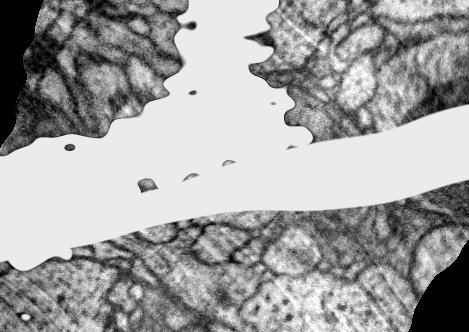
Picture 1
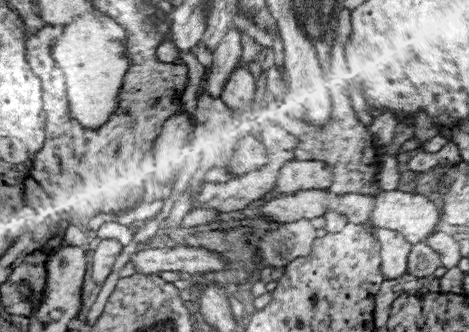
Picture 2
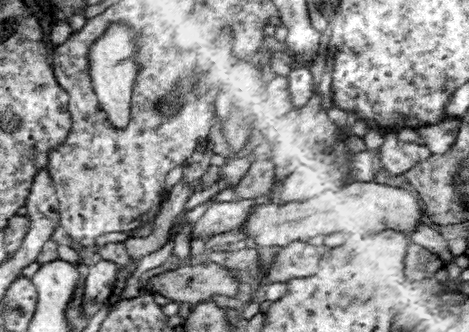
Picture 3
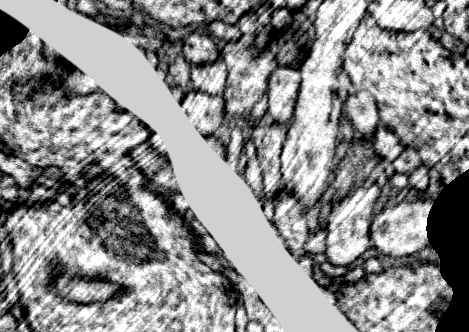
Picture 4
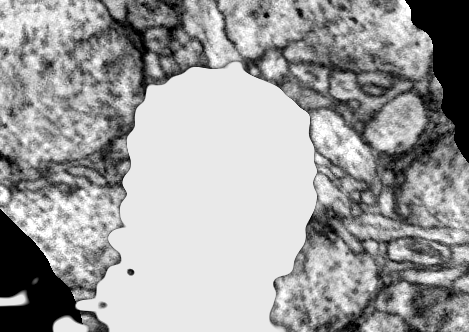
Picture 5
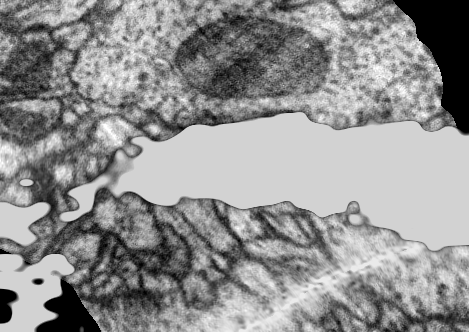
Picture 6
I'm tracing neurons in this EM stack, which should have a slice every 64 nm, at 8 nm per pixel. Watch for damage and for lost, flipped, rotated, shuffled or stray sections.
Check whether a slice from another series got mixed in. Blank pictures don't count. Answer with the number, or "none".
none

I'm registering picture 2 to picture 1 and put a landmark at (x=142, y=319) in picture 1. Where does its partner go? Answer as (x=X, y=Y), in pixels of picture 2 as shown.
(x=431, y=148)

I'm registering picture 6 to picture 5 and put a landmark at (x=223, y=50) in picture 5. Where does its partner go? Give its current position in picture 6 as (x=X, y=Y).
(x=264, y=283)

